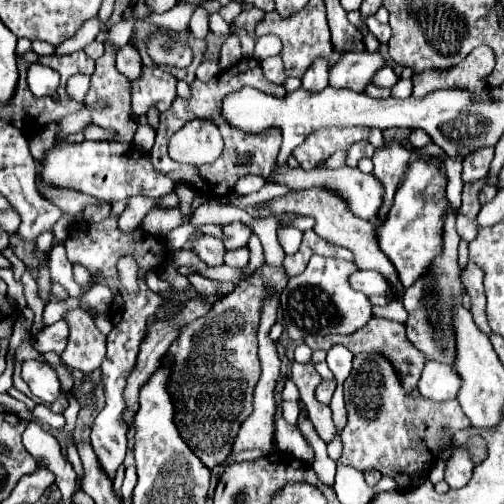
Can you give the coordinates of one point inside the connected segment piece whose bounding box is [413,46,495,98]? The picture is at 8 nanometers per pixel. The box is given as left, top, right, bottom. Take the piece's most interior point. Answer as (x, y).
(471, 73)

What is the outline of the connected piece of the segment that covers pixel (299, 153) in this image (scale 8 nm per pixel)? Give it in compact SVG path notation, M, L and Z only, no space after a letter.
M327 128L317 130L315 134L307 136L303 146L297 146L291 154L299 162L303 170L315 168L319 162L327 160L337 150L347 150L351 144L369 138L367 128Z

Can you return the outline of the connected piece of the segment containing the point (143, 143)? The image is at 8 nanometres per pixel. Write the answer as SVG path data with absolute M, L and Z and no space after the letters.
M139 124L133 138L133 143L142 152L148 153L155 143L155 137L156 131L151 126Z

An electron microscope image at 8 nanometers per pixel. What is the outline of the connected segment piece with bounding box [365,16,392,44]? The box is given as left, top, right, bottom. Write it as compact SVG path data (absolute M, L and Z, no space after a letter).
M373 16L373 18L365 18L367 22L367 28L375 34L375 38L381 42L381 44L387 44L387 40L391 38L392 30L389 24L382 24Z

